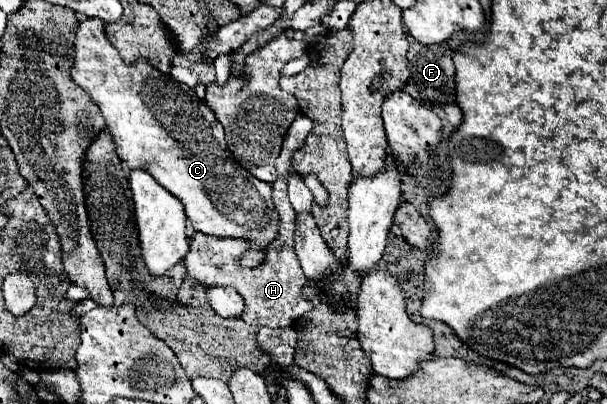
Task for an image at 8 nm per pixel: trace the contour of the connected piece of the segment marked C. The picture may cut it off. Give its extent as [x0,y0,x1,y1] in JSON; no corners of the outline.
[71,19,279,267]

